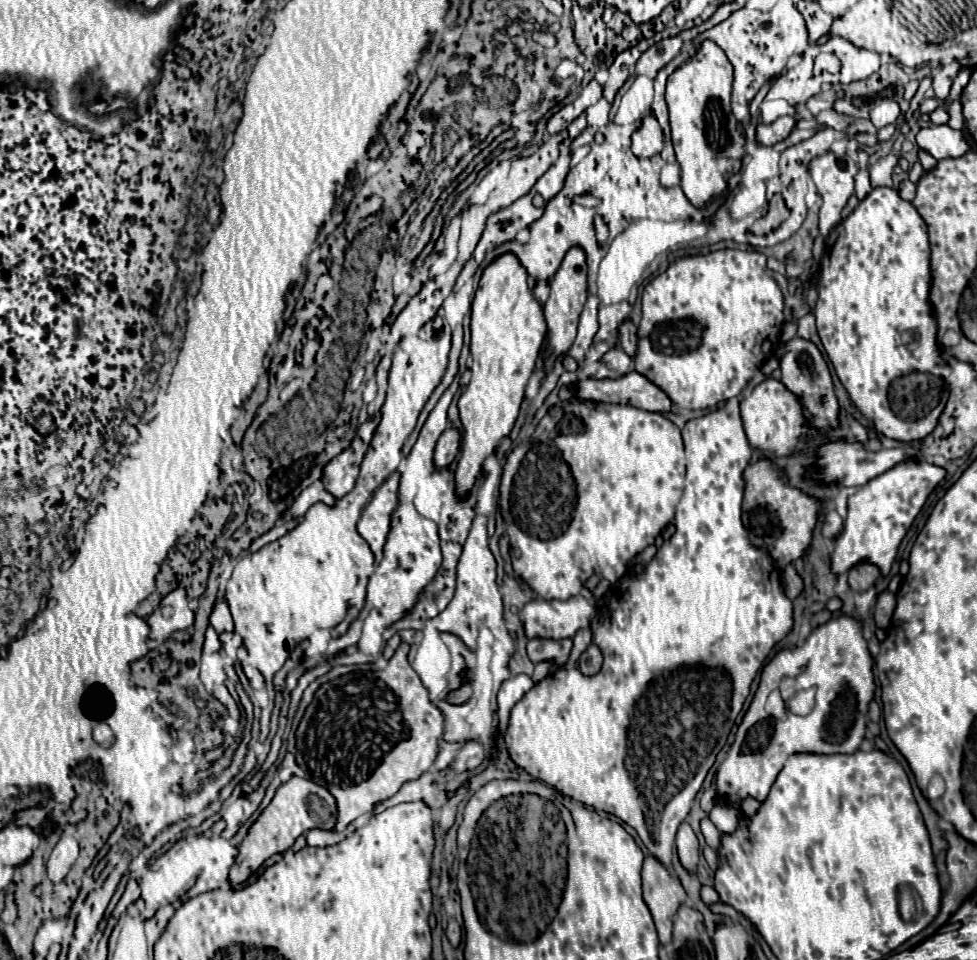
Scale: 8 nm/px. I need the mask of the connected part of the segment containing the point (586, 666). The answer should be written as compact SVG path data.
M589 644L589 648L581 654L579 658L579 670L587 676L593 676L601 670L601 664L603 664L603 654L599 650L597 644Z

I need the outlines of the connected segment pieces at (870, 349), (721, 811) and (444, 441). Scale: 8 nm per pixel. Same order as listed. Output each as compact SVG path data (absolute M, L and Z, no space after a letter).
M873 188L859 206L833 228L831 240L825 246L825 256L821 258L819 298L813 314L827 356L855 408L872 422L878 433L904 443L922 440L931 433L939 420L939 412L943 410L945 398L935 404L935 410L923 410L921 416L897 416L889 404L889 384L911 372L929 372L943 380L951 374L935 340L935 316L927 300L929 288L929 240L923 218L895 188Z
M716 804L709 812L709 818L721 834L731 834L739 826L739 810L731 804Z
M447 428L441 434L437 448L435 448L435 466L437 468L445 468L453 462L453 458L459 452L459 440L461 440L461 436L459 436L457 428Z

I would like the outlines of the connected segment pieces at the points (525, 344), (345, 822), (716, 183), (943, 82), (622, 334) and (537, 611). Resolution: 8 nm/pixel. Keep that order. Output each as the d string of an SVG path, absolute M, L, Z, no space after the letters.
M511 252L497 256L483 270L479 290L473 298L470 340L473 376L459 398L459 414L463 422L463 448L455 472L459 494L471 490L485 458L499 446L501 438L511 432L545 332L543 306L533 296L527 270Z
M401 642L385 668L377 672L349 672L321 684L295 730L295 760L305 772L305 778L327 788L337 800L337 832L343 832L357 816L373 812L379 802L397 794L407 780L419 778L439 752L443 714L429 702L423 682L407 662L407 652L409 644Z
M703 40L701 46L697 48L695 56L687 62L687 64L681 64L669 78L667 78L667 92L665 92L665 98L667 98L667 106L669 106L669 123L671 127L671 139L673 146L675 146L675 154L677 154L677 162L681 166L681 188L685 192L685 196L691 200L691 204L695 204L697 208L703 208L713 196L719 196L719 194L725 194L727 192L727 174L733 174L733 172L739 172L741 168L741 158L745 156L745 138L743 134L739 132L737 128L737 120L735 116L731 114L731 80L733 80L733 66L731 62L727 60L725 52L713 42L713 40Z
M949 64L943 66L935 76L933 76L933 92L939 100L943 100L949 94L949 88L953 84L953 78L959 74L959 66L957 64Z
M629 318L619 326L619 340L621 340L621 348L629 356L635 356L635 350L637 350L637 326Z
M573 596L565 602L561 600L531 600L525 604L521 612L521 620L525 626L525 636L527 638L573 638L577 630L589 628L591 618L595 616L595 608L583 598L583 596Z

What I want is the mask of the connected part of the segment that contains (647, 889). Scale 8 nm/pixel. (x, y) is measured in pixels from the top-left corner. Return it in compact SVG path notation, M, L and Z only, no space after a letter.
M647 856L643 862L643 900L651 910L659 942L671 942L673 914L685 900L685 892L681 882L653 856Z

